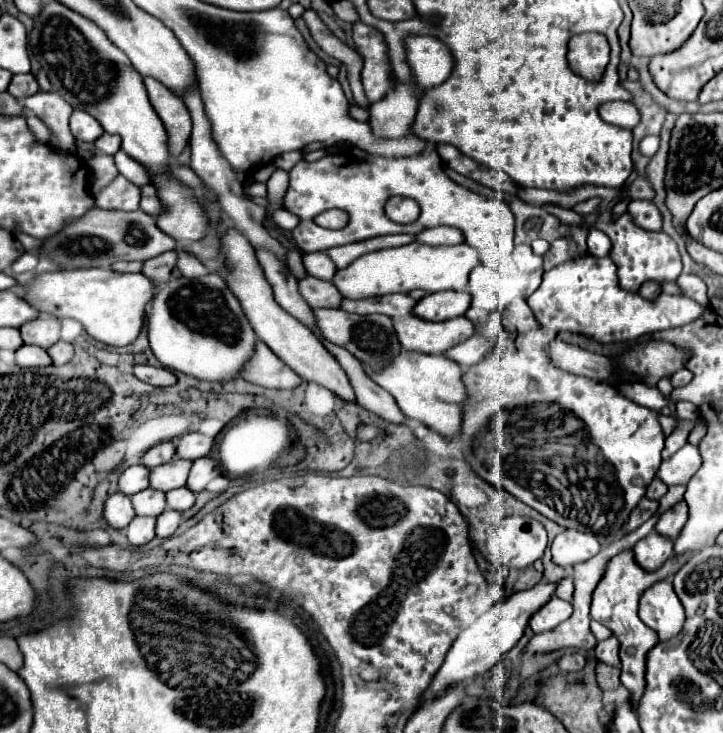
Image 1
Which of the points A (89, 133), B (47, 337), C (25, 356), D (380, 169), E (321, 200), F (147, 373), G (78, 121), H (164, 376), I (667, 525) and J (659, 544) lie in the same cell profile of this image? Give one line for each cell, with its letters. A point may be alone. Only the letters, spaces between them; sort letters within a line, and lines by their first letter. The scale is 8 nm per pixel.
A G
B
C
D E
F H
I
J

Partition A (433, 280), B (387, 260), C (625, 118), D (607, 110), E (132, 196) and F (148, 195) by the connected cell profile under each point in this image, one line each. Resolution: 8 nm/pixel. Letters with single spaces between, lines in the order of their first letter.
A B
C D
E
F

